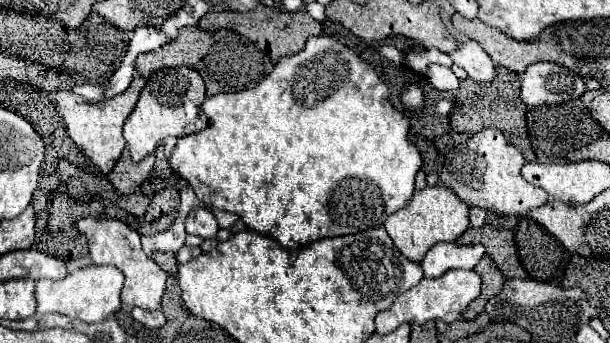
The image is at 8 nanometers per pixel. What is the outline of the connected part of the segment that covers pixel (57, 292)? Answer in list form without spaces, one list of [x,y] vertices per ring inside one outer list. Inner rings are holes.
[[[90,265],[84,269],[78,269],[70,273],[68,277],[54,281],[54,279],[42,279],[36,281],[36,301],[38,313],[62,313],[72,319],[80,319],[86,323],[100,323],[108,315],[118,313],[122,309],[120,291],[122,291],[124,275],[116,267],[108,265]]]

